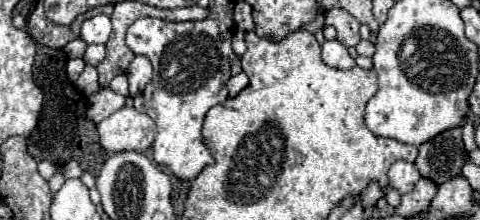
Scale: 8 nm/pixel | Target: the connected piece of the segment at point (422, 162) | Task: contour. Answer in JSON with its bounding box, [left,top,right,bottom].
[415,128,463,186]

